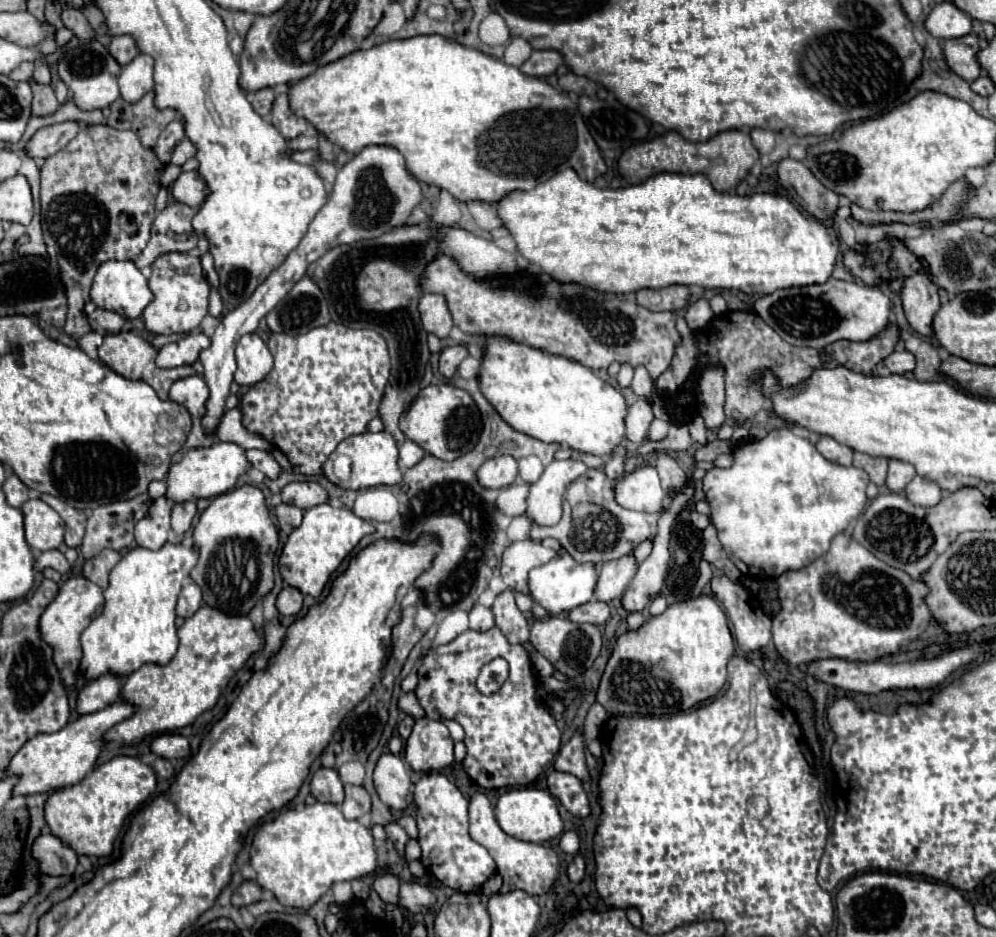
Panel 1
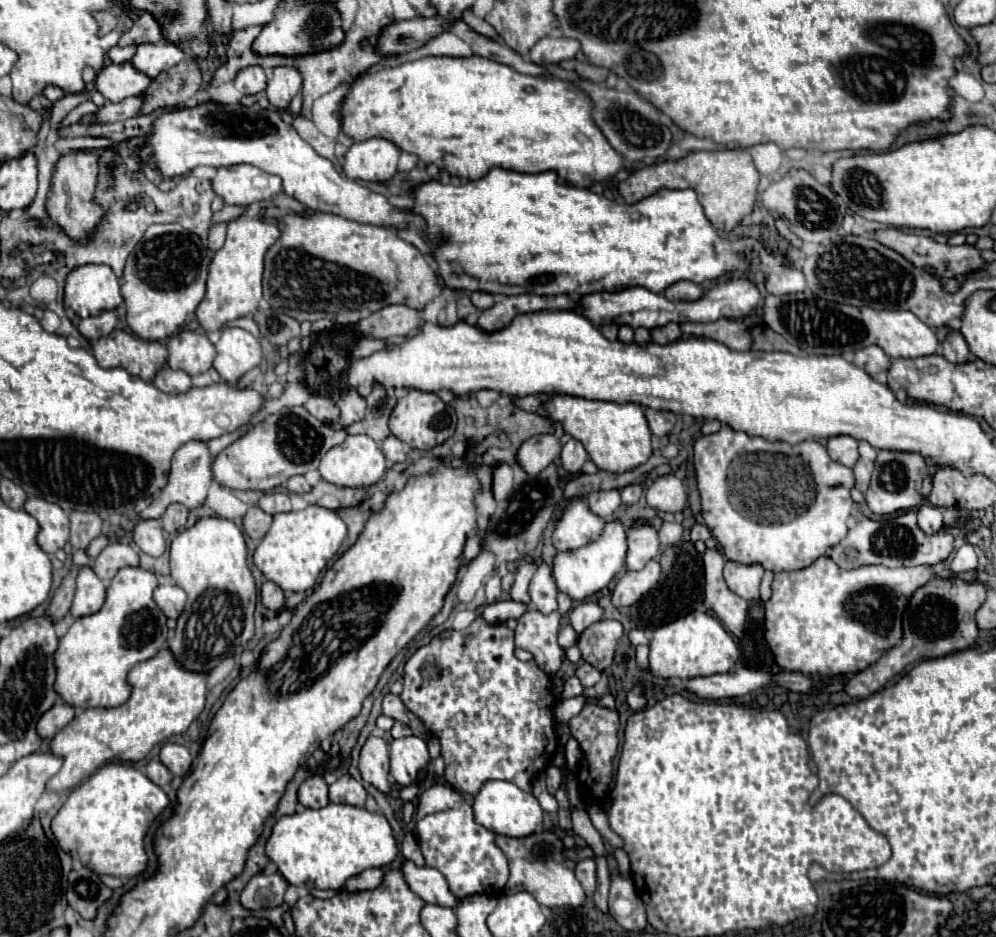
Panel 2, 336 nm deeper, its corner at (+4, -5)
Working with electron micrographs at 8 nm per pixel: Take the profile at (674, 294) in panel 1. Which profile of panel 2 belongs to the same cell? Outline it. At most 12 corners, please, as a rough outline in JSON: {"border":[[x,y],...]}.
{"border":[[679,281],[665,289],[671,301],[695,301],[703,289],[691,281]]}

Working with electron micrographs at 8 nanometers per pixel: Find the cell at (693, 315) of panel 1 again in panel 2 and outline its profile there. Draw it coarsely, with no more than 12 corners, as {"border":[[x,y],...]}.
{"border":[[669,323],[651,331],[660,345],[681,339],[679,323]]}

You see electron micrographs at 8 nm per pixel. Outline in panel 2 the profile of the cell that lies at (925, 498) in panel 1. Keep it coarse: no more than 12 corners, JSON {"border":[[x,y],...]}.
{"border":[[923,503],[917,509],[919,527],[937,533],[943,515],[937,507]]}

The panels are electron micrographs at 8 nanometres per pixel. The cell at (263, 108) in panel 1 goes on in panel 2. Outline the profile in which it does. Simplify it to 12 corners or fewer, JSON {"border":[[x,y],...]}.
{"border":[[247,67],[233,83],[241,95],[265,91],[261,67]]}

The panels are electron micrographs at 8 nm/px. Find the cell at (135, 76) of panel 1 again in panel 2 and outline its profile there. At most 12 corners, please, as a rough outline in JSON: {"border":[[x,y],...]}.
{"border":[[169,43],[137,45],[131,63],[147,77],[157,77],[185,59]]}

